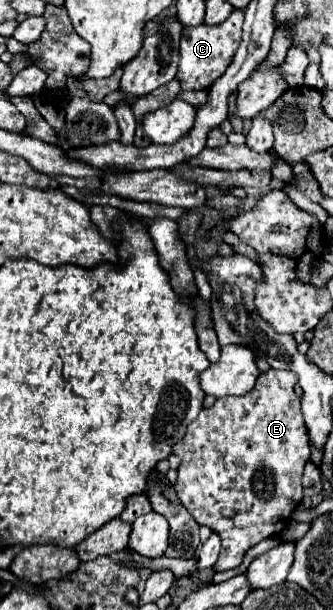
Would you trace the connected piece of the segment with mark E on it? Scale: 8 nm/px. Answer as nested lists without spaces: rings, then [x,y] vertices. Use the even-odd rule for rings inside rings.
[[[267,370],[257,378],[255,388],[243,396],[227,396],[215,400],[211,408],[203,408],[189,424],[187,434],[173,446],[173,452],[183,460],[177,470],[173,490],[193,518],[209,526],[221,538],[221,552],[213,564],[215,572],[237,568],[245,552],[265,538],[281,536],[289,524],[291,512],[303,498],[303,466],[309,460],[307,428],[301,418],[299,396],[293,392],[295,374],[289,370]]]

